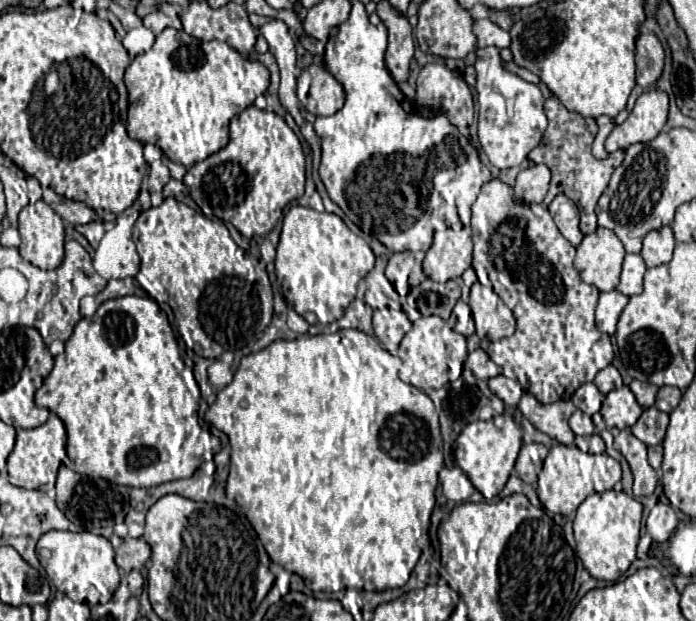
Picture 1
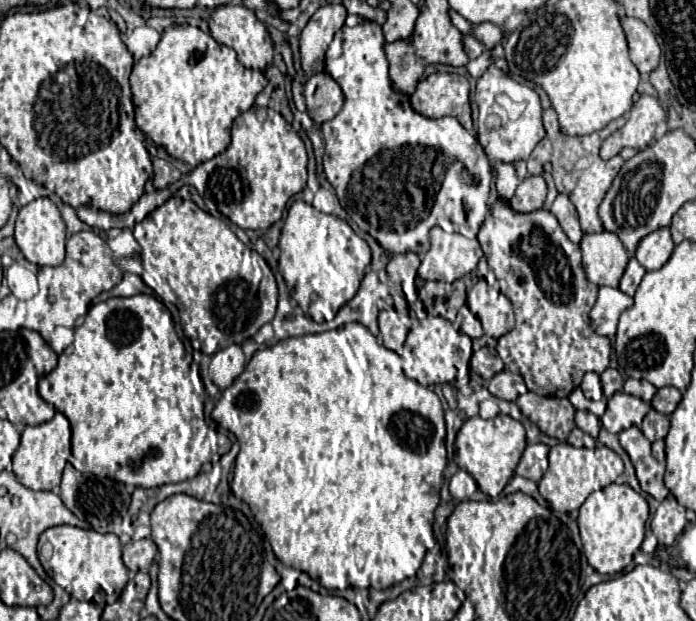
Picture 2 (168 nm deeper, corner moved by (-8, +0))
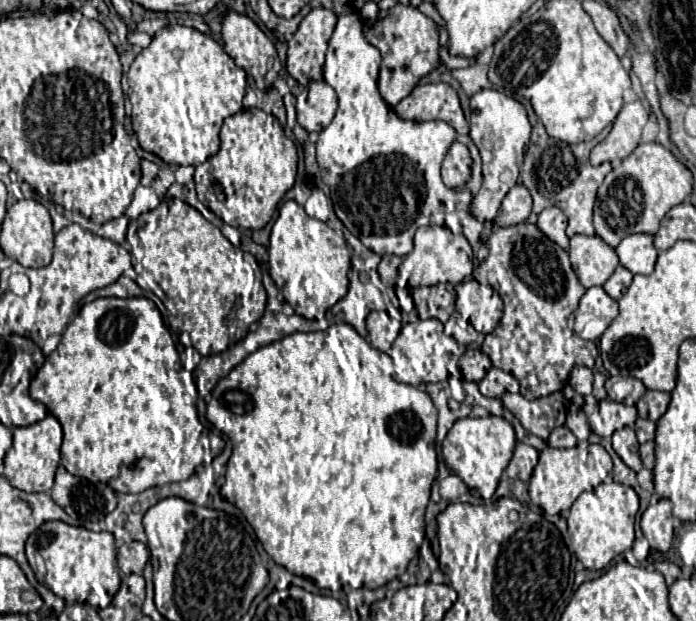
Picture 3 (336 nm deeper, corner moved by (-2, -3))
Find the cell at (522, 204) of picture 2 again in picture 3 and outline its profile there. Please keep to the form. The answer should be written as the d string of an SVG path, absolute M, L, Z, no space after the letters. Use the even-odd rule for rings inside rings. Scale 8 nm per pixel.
M516 184L514 190L510 190L500 206L498 216L494 218L494 222L498 226L512 226L518 222L524 222L532 212L532 198L530 192L526 190L526 186Z

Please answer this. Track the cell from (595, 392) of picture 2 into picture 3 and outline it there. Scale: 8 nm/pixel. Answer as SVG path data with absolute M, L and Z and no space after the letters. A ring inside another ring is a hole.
M574 366L574 370L570 372L568 384L582 396L590 396L592 394L592 370L586 366Z

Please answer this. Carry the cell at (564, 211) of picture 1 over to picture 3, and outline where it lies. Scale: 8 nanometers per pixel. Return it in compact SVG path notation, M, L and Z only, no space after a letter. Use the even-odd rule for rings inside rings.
M556 206L546 208L540 216L536 226L550 238L554 240L558 246L562 246L564 250L568 250L568 236L566 236L566 216L562 214L562 210L558 210Z

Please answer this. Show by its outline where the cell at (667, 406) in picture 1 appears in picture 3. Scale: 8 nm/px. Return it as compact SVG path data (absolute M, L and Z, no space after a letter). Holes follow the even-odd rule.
M648 390L638 402L636 402L636 408L638 408L638 414L644 418L650 418L650 420L658 420L666 408L670 404L670 394L668 392L654 392L654 390Z

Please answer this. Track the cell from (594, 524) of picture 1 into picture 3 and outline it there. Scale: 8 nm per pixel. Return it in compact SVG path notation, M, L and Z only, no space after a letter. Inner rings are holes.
M602 482L590 492L578 496L568 516L568 532L578 560L588 570L606 568L616 556L632 548L634 542L634 518L638 512L638 494L618 482Z

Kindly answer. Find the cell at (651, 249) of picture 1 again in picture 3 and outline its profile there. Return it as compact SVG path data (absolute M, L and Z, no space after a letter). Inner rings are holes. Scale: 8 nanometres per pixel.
M630 234L626 236L618 248L616 254L620 258L620 264L626 266L632 274L650 274L654 270L658 250L654 246L654 236L650 234Z

